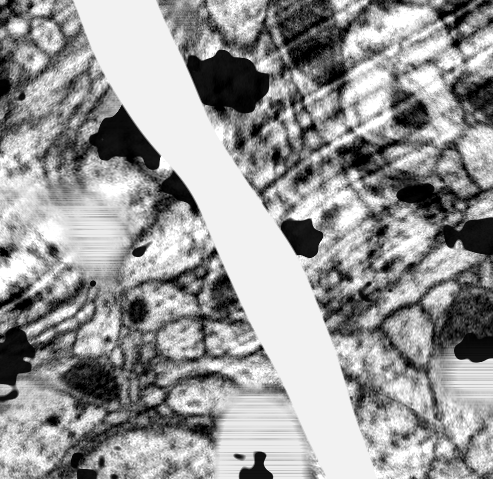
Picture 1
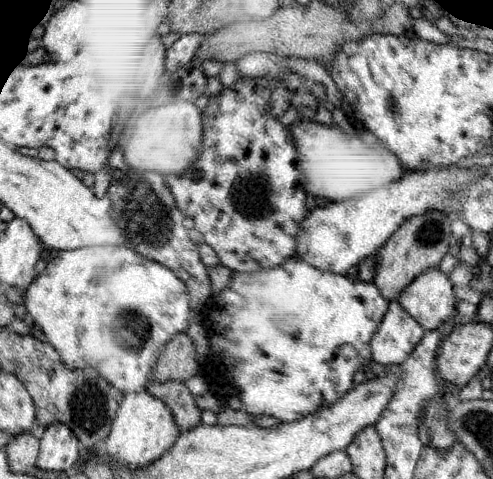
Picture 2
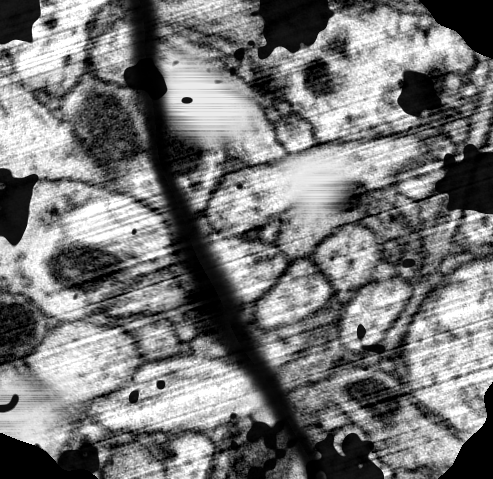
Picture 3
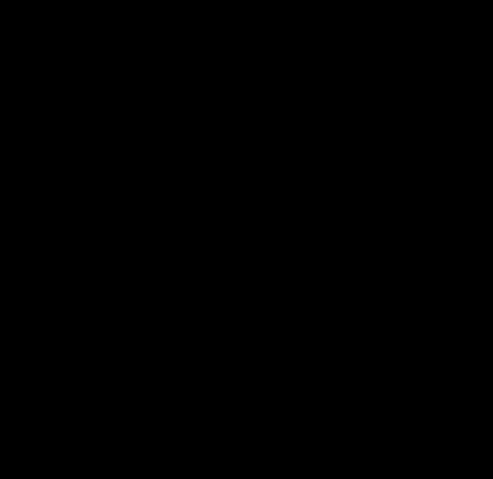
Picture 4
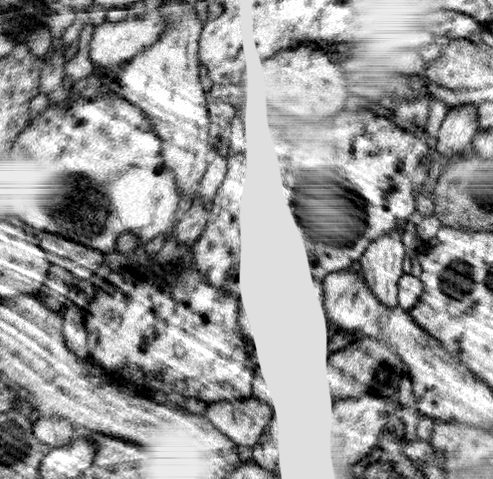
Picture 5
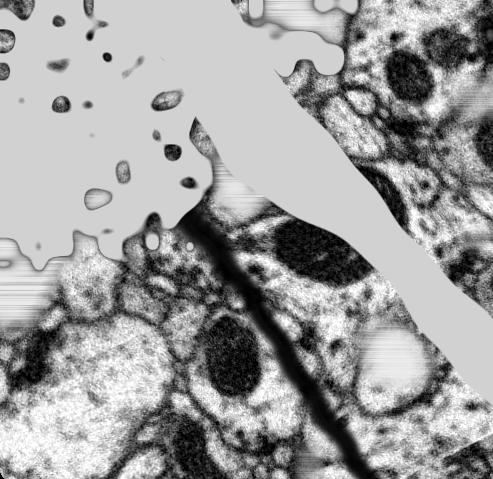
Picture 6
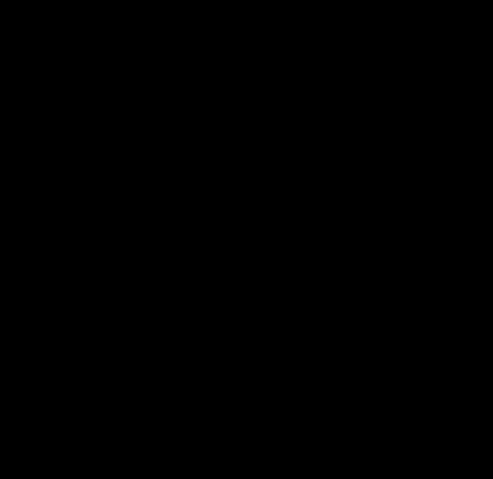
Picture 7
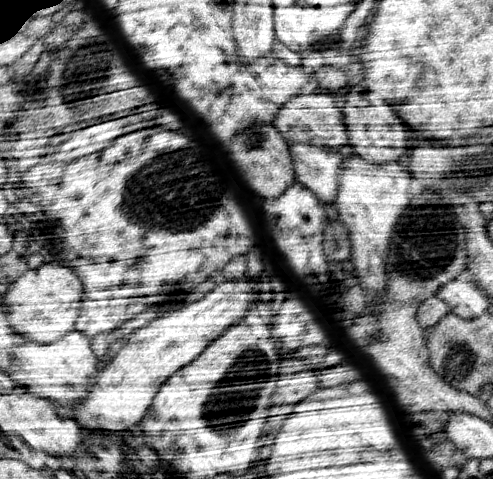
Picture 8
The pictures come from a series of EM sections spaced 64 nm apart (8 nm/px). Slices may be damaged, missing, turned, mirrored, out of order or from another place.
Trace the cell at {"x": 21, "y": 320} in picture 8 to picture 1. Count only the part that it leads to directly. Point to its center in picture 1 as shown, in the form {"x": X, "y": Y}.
{"x": 237, "y": 3}

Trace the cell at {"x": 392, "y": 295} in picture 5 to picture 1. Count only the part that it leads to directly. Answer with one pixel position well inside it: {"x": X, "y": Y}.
{"x": 128, "y": 196}

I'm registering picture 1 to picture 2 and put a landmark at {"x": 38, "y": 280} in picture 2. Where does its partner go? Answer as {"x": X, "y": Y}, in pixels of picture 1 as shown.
{"x": 406, "y": 5}

